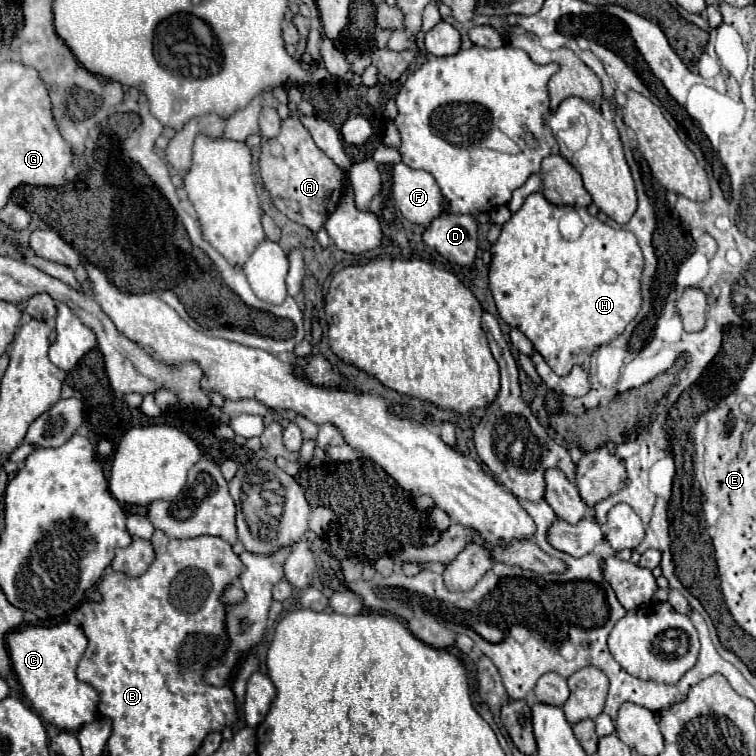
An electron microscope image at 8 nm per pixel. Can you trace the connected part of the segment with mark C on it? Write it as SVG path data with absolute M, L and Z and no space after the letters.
M63 622L53 628L21 626L21 630L7 636L7 648L23 694L43 720L59 730L71 732L79 732L85 724L97 720L99 692L77 680L77 664L87 648L87 636L81 626L71 622Z

